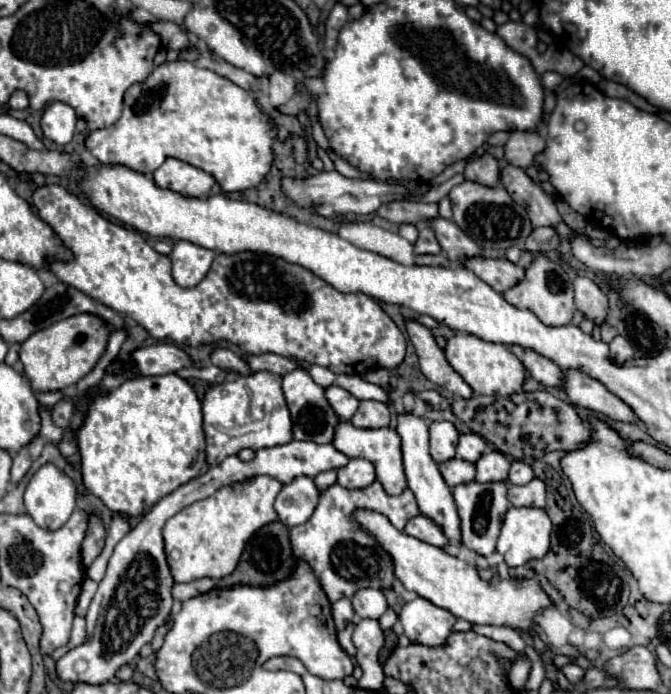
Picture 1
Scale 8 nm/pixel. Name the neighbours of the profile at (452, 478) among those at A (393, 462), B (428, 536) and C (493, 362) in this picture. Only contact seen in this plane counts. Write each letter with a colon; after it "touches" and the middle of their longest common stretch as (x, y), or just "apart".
A: apart
B: apart
C: apart

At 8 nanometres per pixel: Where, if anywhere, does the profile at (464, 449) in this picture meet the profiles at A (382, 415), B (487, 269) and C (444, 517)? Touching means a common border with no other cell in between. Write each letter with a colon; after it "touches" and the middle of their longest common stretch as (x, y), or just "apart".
A: apart
B: apart
C: apart

